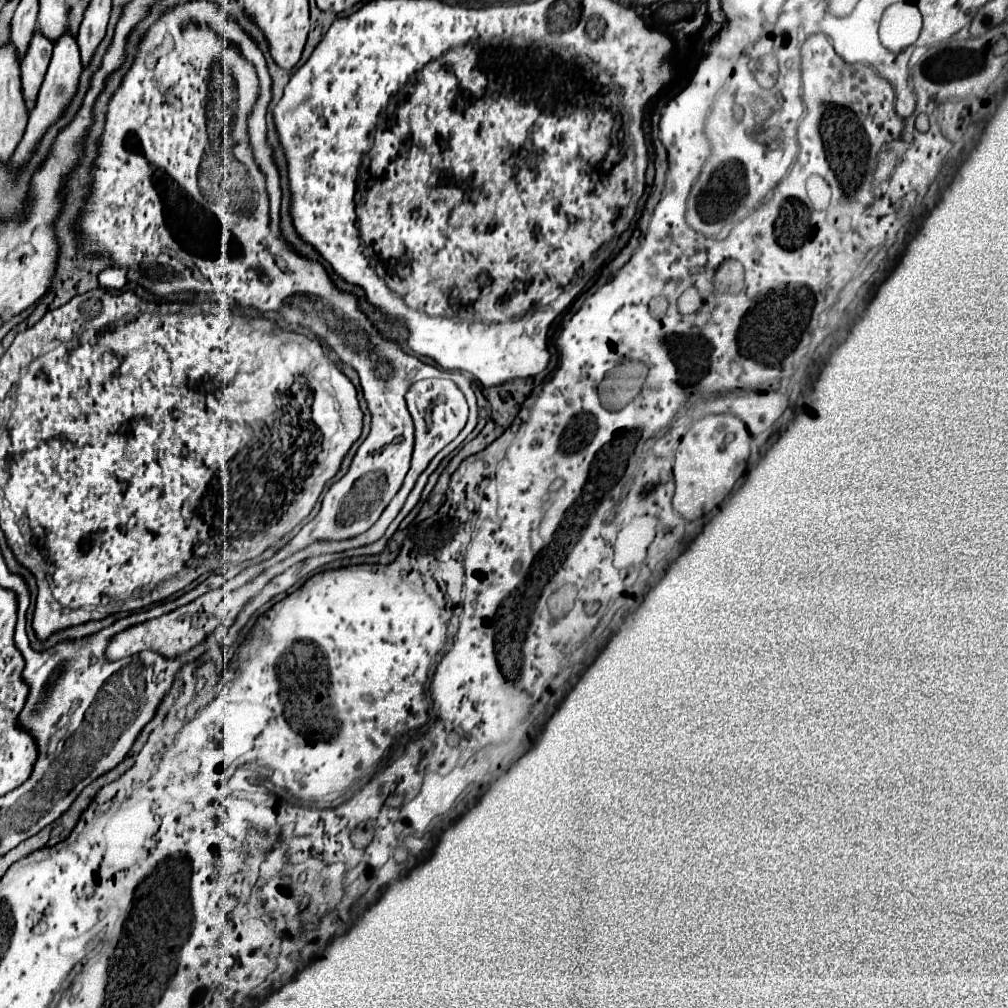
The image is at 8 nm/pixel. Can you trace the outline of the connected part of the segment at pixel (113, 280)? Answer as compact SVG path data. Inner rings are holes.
M108 267L98 275L102 289L122 289L126 285L126 269Z

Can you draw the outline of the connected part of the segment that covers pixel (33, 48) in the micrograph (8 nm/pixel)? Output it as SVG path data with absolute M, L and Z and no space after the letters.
M36 29L30 39L30 47L22 59L22 91L28 109L34 109L36 105L36 95L44 81L50 57L52 57L52 43Z

